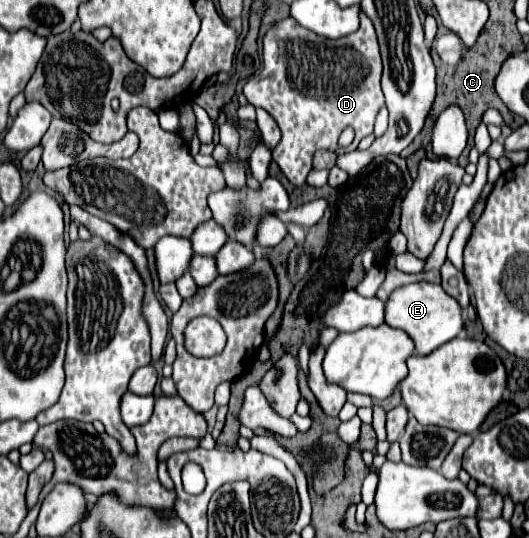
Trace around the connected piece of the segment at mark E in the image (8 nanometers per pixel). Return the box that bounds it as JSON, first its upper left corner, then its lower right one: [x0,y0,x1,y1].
[384,281,464,355]

